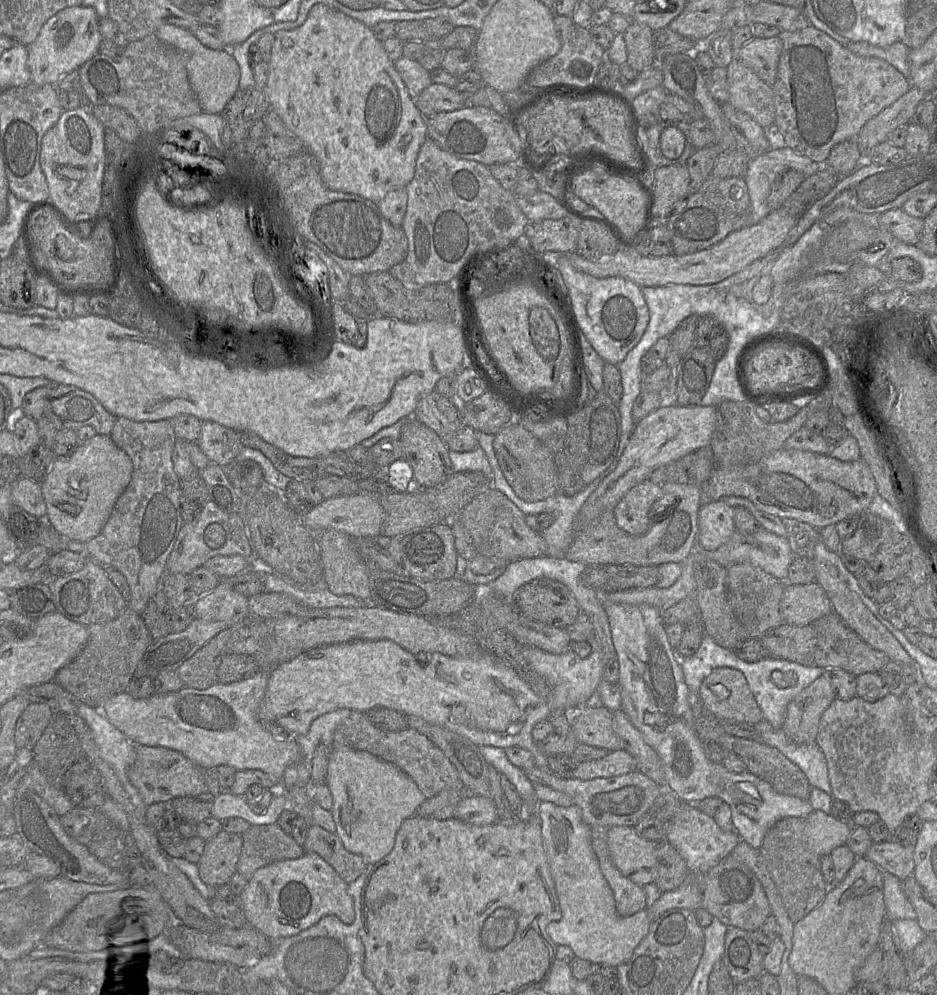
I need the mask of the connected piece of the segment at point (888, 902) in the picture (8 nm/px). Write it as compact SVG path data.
M882 871L882 876L887 918L891 921L917 919L917 914L902 889L902 881L887 871Z

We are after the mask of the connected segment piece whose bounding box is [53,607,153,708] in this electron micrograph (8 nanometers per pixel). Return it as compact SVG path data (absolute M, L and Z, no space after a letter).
M129 607L114 620L89 625L88 631L86 644L72 662L57 672L53 681L65 689L76 702L92 708L102 708L109 698L126 691L136 666L153 639L142 615Z

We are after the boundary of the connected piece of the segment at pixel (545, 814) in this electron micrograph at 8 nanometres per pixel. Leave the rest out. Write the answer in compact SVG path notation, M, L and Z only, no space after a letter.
M541 801L536 809L550 874L555 884L562 917L547 926L557 945L569 946L578 958L617 967L627 963L634 949L647 935L651 919L647 909L630 917L619 915L613 892L603 876L592 848L591 827L583 821L580 808Z

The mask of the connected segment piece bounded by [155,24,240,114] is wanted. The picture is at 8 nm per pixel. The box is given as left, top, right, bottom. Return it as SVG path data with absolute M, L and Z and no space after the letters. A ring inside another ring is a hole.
M170 24L159 27L155 35L163 43L189 54L189 60L186 63L188 79L202 110L221 114L239 89L240 68L230 49L210 49L204 46L191 30Z

